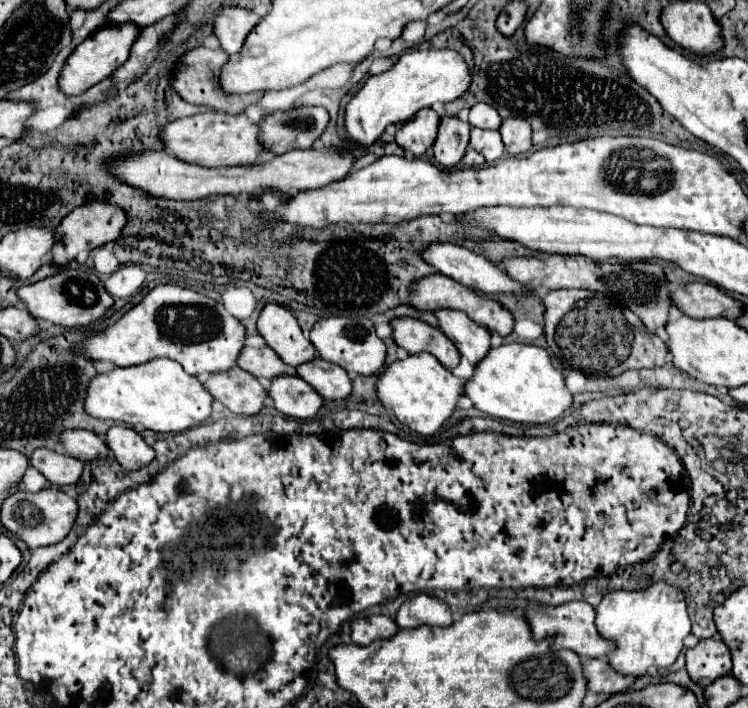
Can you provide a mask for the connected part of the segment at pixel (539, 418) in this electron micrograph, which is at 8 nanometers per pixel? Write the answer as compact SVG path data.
M518 342L490 348L484 360L474 366L464 394L472 400L476 410L512 422L548 424L558 420L572 406L572 394L564 384L564 374L552 366L546 350Z

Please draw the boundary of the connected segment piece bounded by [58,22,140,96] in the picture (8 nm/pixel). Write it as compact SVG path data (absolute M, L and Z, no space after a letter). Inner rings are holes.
M132 22L110 24L110 26L104 26L104 28L96 30L94 34L90 34L82 44L76 46L76 50L66 60L66 66L58 80L60 88L72 96L72 94L82 94L90 86L110 78L112 72L116 72L116 68L120 68L120 64L124 64L128 60L130 48L136 42L136 36L140 36L140 28Z

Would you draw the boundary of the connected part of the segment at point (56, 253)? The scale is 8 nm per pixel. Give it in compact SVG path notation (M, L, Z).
M90 202L84 206L78 206L72 210L62 224L56 228L56 244L52 248L52 262L54 264L68 264L84 250L94 250L98 246L104 246L108 242L114 242L120 238L122 228L126 226L126 216L122 208L116 208L116 204L104 204L104 202Z

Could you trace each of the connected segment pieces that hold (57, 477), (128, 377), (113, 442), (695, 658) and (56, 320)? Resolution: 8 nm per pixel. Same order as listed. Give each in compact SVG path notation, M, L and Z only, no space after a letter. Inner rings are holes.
M34 450L30 464L44 474L44 478L54 486L76 484L80 480L84 464L68 454L58 454L54 450Z
M156 358L148 364L96 374L86 388L84 408L88 416L100 420L120 420L154 432L182 432L202 424L212 412L212 402L214 398L196 376L184 372L184 368L170 358Z
M112 426L106 432L104 442L114 452L118 464L126 470L140 470L156 456L154 450L142 440L142 436L126 426Z
M700 640L694 648L686 650L686 672L700 686L712 684L716 678L726 676L730 670L730 652L720 640Z
M60 268L58 274L38 280L34 284L20 286L16 290L18 298L24 302L26 310L36 318L44 320L48 324L58 324L58 326L86 326L94 320L98 320L112 304L112 296L104 290L102 282L94 272L88 270L76 270L76 268Z

